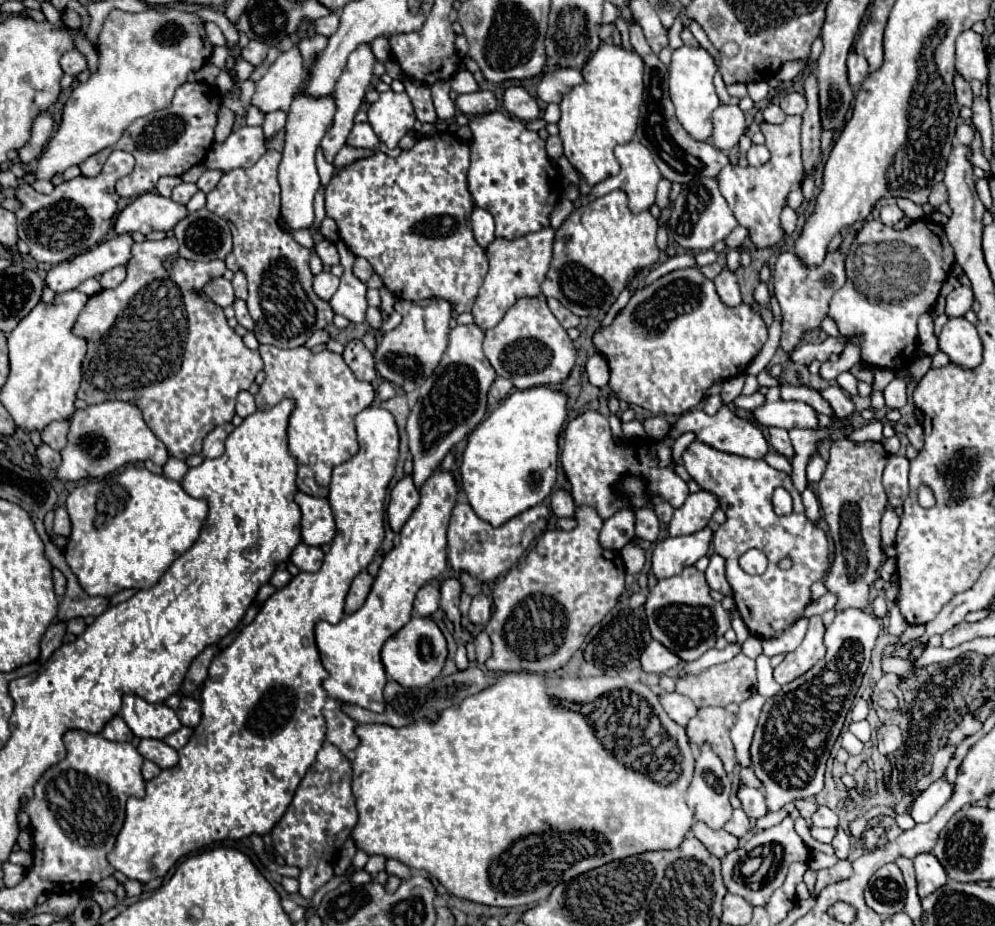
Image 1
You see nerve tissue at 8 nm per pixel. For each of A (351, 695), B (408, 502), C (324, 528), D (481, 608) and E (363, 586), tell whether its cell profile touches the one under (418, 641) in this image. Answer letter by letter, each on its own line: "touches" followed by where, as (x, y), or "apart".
A: touches (380, 656)
B: apart
C: apart
D: apart
E: apart

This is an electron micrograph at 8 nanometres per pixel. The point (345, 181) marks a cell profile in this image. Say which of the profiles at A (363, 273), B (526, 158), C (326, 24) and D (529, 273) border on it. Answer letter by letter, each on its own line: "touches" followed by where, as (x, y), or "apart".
A: touches (367, 260)
B: touches (466, 177)
C: apart
D: touches (482, 281)

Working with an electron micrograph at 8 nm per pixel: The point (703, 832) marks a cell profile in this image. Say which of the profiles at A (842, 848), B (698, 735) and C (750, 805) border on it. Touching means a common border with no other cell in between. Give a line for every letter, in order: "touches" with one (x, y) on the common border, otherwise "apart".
A: apart
B: apart
C: apart

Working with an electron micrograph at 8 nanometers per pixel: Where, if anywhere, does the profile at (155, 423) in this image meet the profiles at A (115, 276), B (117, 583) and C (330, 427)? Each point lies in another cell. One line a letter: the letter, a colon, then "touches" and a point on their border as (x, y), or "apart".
A: touches (117, 284)
B: apart
C: touches (261, 359)

